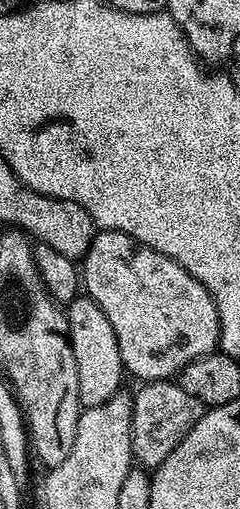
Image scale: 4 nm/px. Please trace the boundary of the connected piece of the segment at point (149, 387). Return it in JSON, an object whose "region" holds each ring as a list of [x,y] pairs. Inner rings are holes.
{"region":[[[155,379],[142,382],[138,387],[141,388],[132,392],[131,437],[133,438],[133,458],[142,468],[156,469],[163,461],[167,461],[167,457],[173,452],[175,445],[179,445],[179,441],[183,441],[183,437],[187,437],[187,433],[191,433],[191,429],[197,424],[199,417],[205,415],[207,408],[191,393],[187,393],[187,389],[183,389],[180,382],[177,381]]]}

